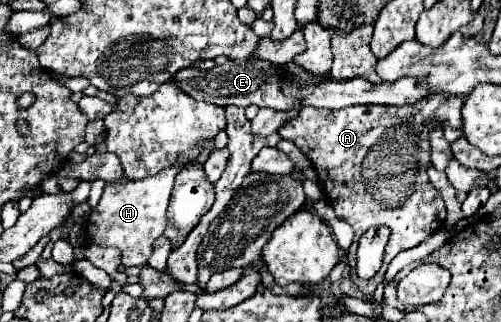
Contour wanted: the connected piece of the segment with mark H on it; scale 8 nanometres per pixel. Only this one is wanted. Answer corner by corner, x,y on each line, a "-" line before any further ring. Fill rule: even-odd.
175,164
167,170
161,170
155,176
147,176
141,180
119,180
105,184
103,196
99,204
91,210
87,224
89,230
95,230
95,240
89,238
89,242
95,242
103,248
119,248
121,250
121,264
123,266
141,266
149,260
153,242
163,236
167,228
167,202
173,188
173,180
183,170
183,166

